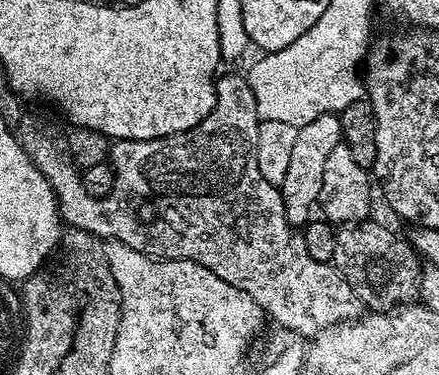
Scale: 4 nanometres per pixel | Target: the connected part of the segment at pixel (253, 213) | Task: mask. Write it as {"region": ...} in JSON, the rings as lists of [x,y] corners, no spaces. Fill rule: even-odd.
{"region":[[[220,75],[215,82],[215,105],[213,110],[197,126],[193,126],[181,134],[173,134],[165,138],[117,140],[112,143],[109,163],[111,169],[115,171],[115,185],[111,193],[100,200],[93,198],[85,190],[80,169],[76,168],[65,155],[64,141],[45,121],[35,120],[32,122],[31,128],[20,127],[17,135],[19,144],[25,150],[25,154],[29,154],[33,166],[37,166],[37,170],[41,170],[41,174],[45,174],[45,178],[55,195],[55,201],[59,204],[59,219],[64,225],[92,232],[92,234],[102,238],[104,241],[120,240],[125,242],[125,246],[133,246],[133,250],[144,252],[146,256],[157,260],[192,260],[197,262],[201,266],[205,266],[205,270],[213,270],[213,274],[217,274],[217,278],[222,278],[225,282],[229,282],[229,286],[237,286],[241,290],[245,290],[245,294],[249,294],[254,307],[259,310],[264,308],[281,327],[288,328],[289,331],[296,332],[299,336],[314,338],[319,335],[321,330],[333,328],[347,323],[348,320],[356,319],[360,315],[361,305],[357,294],[353,294],[349,282],[345,282],[343,275],[335,269],[334,263],[322,264],[317,262],[317,258],[309,258],[309,250],[305,250],[305,242],[302,235],[291,225],[289,218],[285,214],[285,202],[283,201],[282,191],[276,185],[265,182],[265,178],[261,178],[261,170],[257,167],[257,130],[260,123],[261,121],[257,114],[257,102],[253,98],[253,90],[249,86],[246,75]]]}

